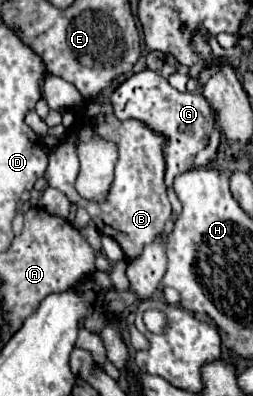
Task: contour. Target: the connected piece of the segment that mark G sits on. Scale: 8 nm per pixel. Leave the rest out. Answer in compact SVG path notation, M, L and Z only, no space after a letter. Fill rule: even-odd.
M144 69L128 77L112 93L112 105L114 105L114 113L118 119L130 119L130 117L140 119L148 123L148 127L152 127L154 131L160 131L162 135L168 137L166 147L164 147L166 187L172 187L174 177L192 167L196 153L208 145L208 135L216 123L216 111L210 107L202 91L180 93L168 83L168 79L164 79L160 73L150 71L150 69Z

